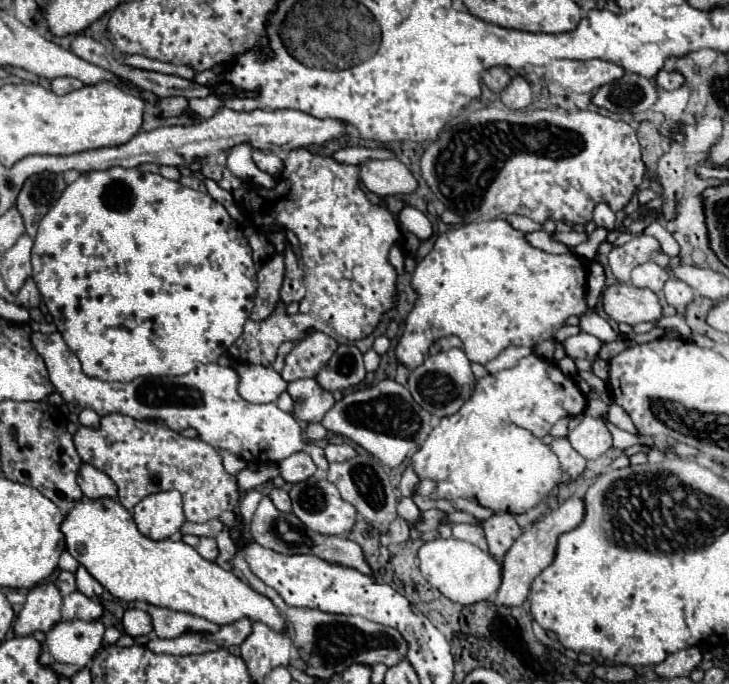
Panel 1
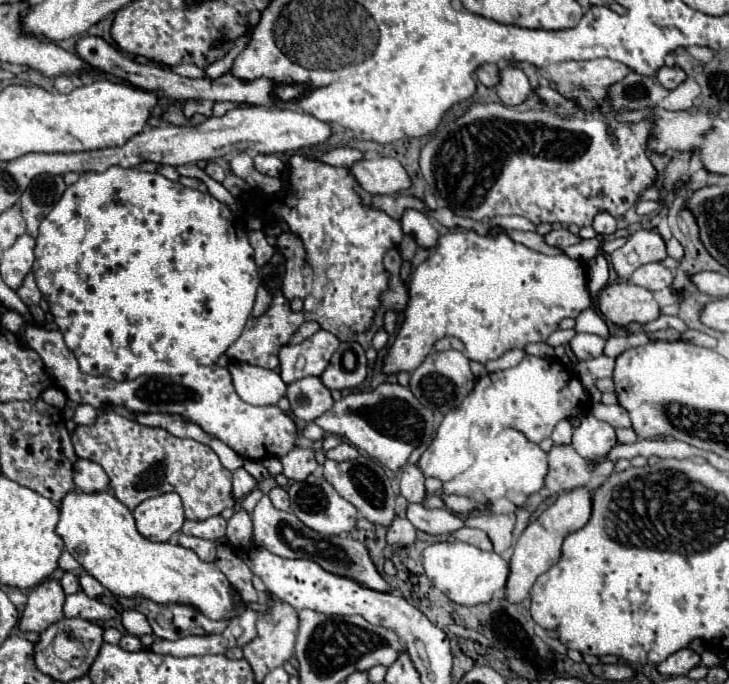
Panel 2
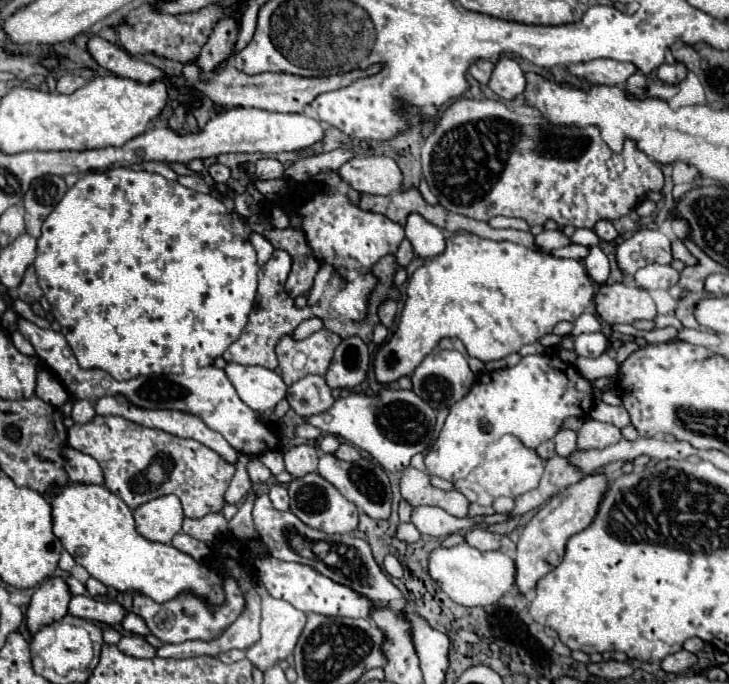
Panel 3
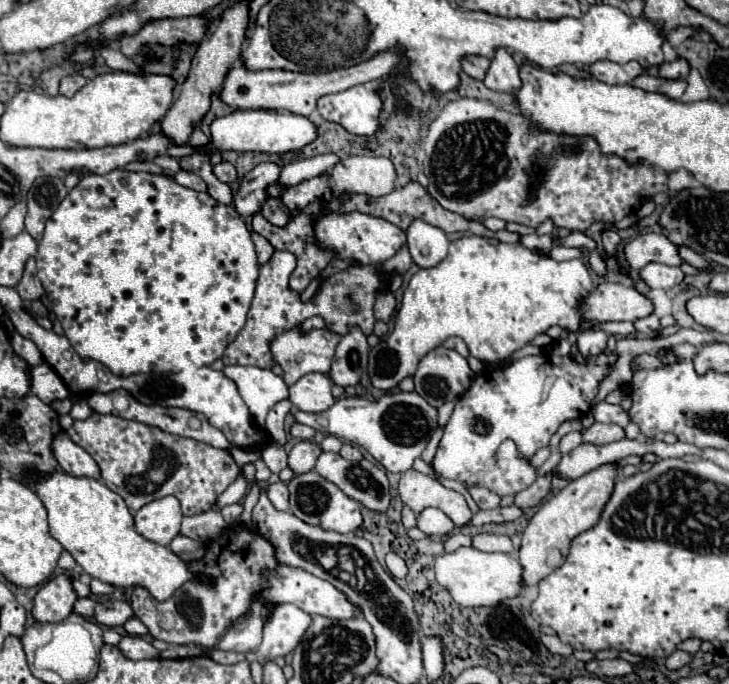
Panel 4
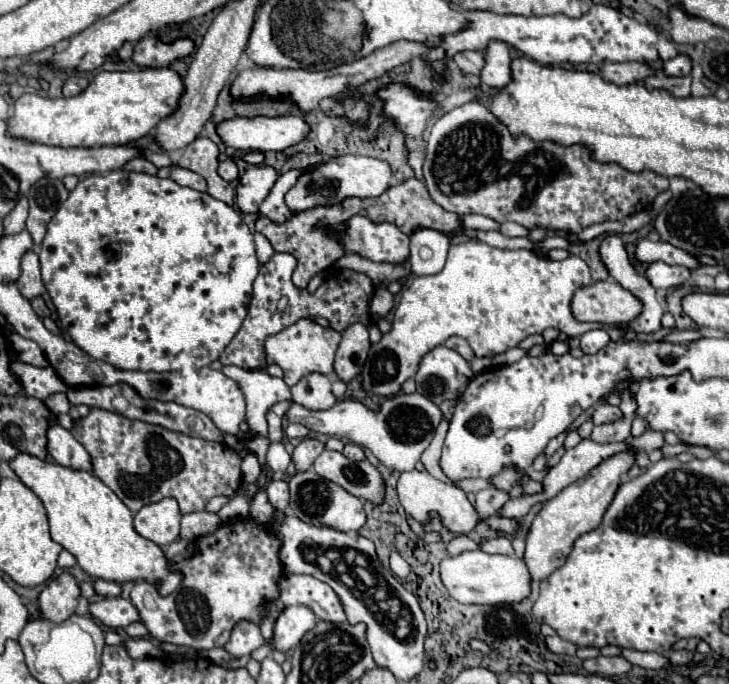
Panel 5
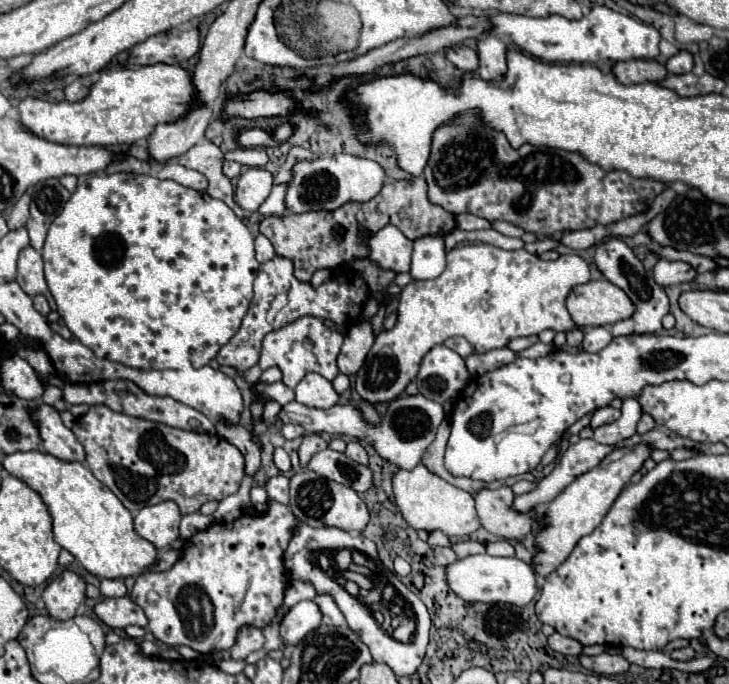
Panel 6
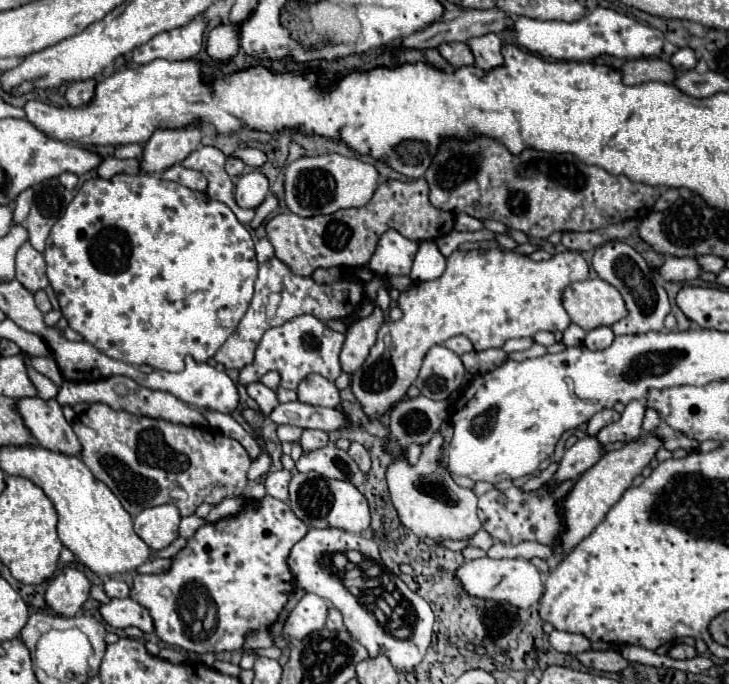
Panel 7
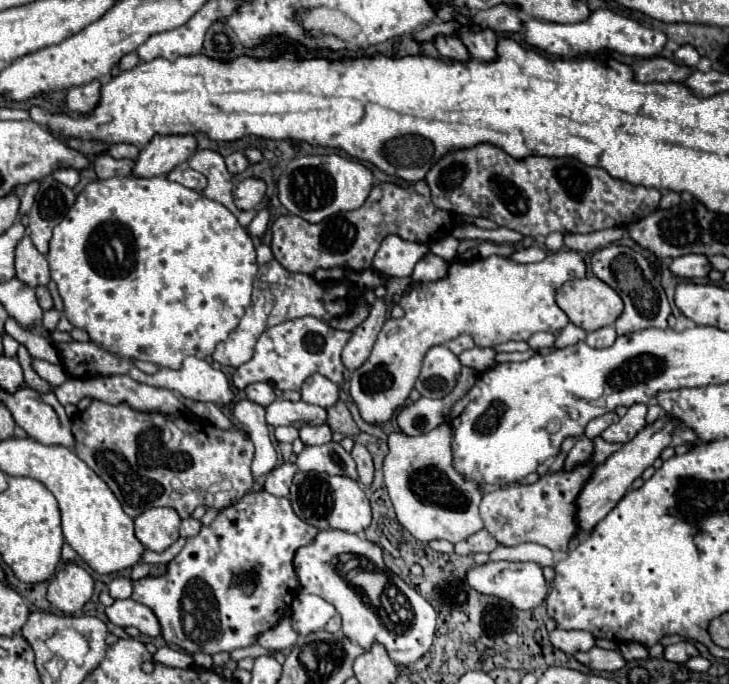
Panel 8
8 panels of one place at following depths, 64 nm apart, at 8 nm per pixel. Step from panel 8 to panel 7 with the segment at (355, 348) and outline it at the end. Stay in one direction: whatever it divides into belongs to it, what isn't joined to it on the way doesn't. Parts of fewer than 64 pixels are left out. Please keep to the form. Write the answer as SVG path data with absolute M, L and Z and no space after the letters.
M376 308L368 318L356 320L348 326L346 342L340 352L340 366L344 372L352 374L364 364L370 348L376 342L376 334L382 322L384 322L384 314L380 308Z

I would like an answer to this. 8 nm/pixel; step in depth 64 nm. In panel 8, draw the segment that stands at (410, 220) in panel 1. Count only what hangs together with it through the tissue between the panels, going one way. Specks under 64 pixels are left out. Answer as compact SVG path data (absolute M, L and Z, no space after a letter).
M428 252L418 260L410 278L414 282L434 282L434 280L440 280L442 276L446 276L446 268L448 268L448 262L444 258Z

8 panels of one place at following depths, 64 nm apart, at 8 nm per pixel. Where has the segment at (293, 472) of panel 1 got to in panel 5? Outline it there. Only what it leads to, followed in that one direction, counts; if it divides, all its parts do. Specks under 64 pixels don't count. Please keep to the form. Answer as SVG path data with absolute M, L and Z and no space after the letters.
M304 438L292 452L292 462L298 472L306 472L312 468L314 460L324 452L324 444L316 438Z

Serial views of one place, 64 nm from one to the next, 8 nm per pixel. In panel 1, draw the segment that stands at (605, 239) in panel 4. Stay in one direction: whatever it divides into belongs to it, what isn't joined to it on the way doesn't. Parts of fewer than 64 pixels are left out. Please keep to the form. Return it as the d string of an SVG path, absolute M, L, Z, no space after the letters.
M598 202L594 208L594 222L598 226L604 226L608 230L614 230L614 212L610 210L610 206L606 202Z

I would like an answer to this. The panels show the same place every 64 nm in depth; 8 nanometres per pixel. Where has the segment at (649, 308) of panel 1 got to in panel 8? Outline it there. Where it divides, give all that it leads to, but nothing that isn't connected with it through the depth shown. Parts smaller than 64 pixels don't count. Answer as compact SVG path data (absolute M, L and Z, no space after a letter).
M596 276L566 282L558 290L556 302L570 322L586 332L614 324L624 310L622 298Z

